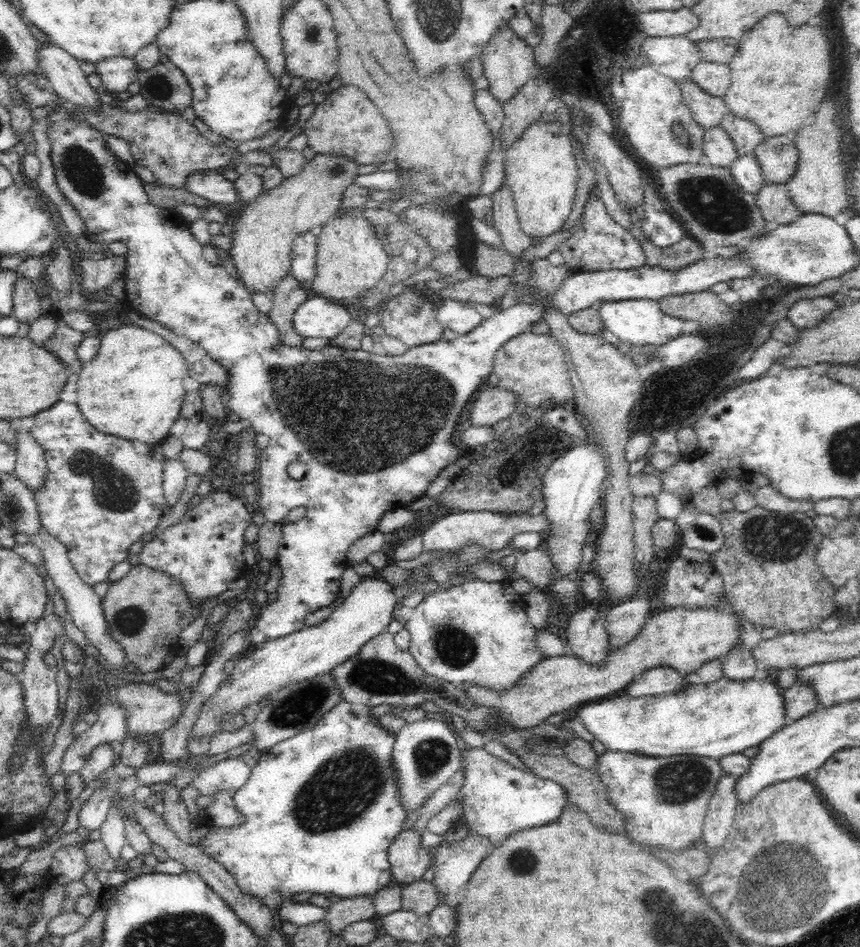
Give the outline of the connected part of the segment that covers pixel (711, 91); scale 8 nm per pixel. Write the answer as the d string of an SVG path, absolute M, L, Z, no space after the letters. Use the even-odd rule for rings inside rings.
M700 61L691 72L692 81L709 95L723 97L731 85L729 64Z

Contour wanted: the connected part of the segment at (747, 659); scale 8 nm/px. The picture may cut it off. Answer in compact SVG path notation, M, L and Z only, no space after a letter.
M740 639L732 650L722 658L723 677L733 682L744 682L744 679L754 678L758 672L756 657L752 655L752 649Z

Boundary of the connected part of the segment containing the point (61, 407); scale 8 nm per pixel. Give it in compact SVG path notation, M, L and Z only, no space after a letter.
M58 401L54 406L48 407L46 410L41 410L34 415L34 421L28 433L34 437L36 443L40 444L45 454L47 462L47 473L45 474L44 486L40 490L33 491L34 500L36 501L41 526L44 531L48 531L52 536L55 536L66 548L68 558L73 564L73 568L80 575L84 583L91 587L98 582L106 582L108 580L108 572L116 566L119 562L126 560L128 556L128 547L134 542L141 540L143 534L151 533L158 521L164 514L166 499L163 491L163 470L164 461L153 458L152 455L142 455L134 449L134 444L128 439L112 436L111 434L104 434L100 430L96 430L82 414L77 403L65 403Z

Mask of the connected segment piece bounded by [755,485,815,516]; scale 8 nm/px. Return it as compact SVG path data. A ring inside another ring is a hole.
M772 485L759 487L755 492L756 505L774 513L806 513L812 516L814 501L812 499L788 499L780 495Z

